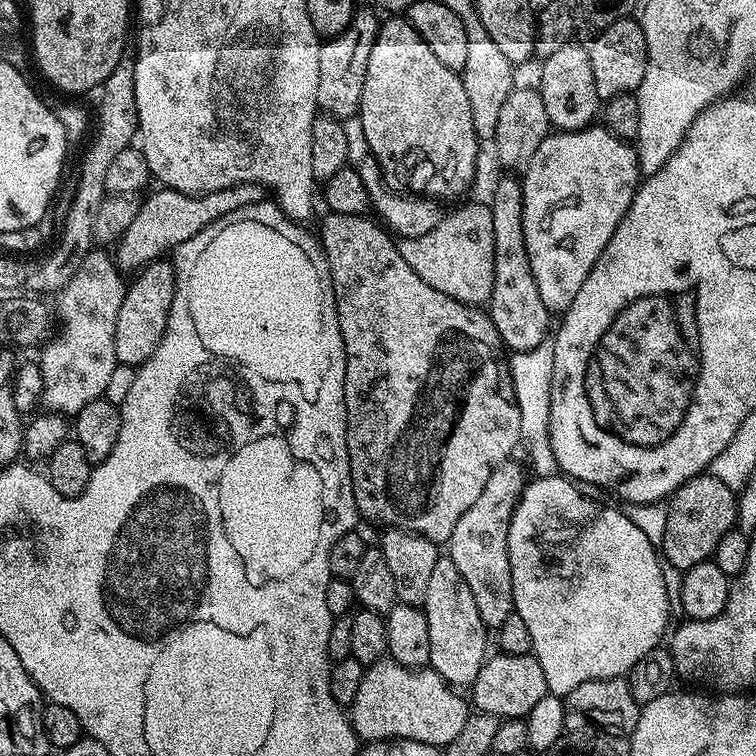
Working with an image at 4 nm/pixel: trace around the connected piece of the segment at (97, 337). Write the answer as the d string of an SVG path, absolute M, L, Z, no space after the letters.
M107 251L89 252L55 297L58 331L38 352L38 371L44 383L42 404L47 411L75 414L82 406L101 399L110 383L110 373L118 362L114 350L114 326L118 326L118 310L122 306L126 279L125 273L114 260L112 265L111 258L104 252Z

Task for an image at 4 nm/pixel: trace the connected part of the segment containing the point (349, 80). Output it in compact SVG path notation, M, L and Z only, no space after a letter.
M364 6L357 7L356 13L348 24L345 32L325 39L320 46L320 69L318 70L318 98L316 103L321 113L337 118L344 116L355 117L360 110L362 102L362 86L366 82L366 62L370 62L370 50L374 50L374 42L380 33L381 17L376 17L370 9Z

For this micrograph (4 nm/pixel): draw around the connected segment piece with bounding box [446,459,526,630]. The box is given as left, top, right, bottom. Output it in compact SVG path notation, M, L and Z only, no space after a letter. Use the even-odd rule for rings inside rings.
M511 459L494 470L490 482L486 484L486 490L482 492L478 502L474 502L474 506L470 506L470 510L466 510L462 518L458 518L458 526L454 526L454 534L446 542L447 559L458 566L458 574L462 574L466 586L470 586L474 594L478 614L482 614L482 622L490 630L499 630L506 618L514 614L508 535L516 503L520 501L526 485L525 465L516 463L515 459Z

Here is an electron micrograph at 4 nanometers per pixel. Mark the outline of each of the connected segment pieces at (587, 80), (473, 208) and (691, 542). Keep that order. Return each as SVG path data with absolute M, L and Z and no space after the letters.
M567 44L543 57L540 68L538 91L546 102L546 116L553 129L562 132L577 132L589 127L597 119L602 108L598 90L594 86L594 69L590 66L590 54L582 44Z
M464 204L456 208L452 213L441 215L438 226L421 236L404 238L399 241L402 258L410 265L410 270L426 282L426 286L434 286L434 290L442 290L446 294L462 302L473 306L487 305L492 298L492 291L496 285L496 247L494 246L494 218L491 207L484 204Z
M701 474L690 478L667 501L665 536L660 548L663 559L674 567L687 570L716 555L722 534L733 531L738 524L738 496L716 476Z

